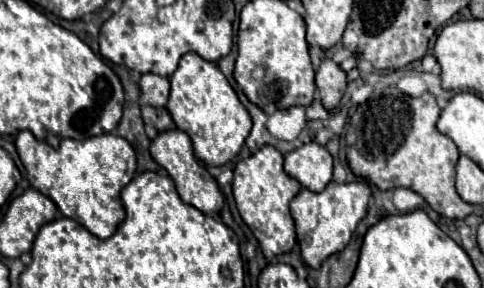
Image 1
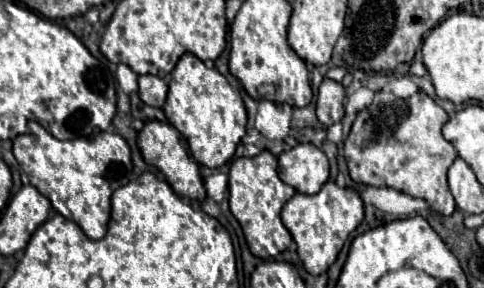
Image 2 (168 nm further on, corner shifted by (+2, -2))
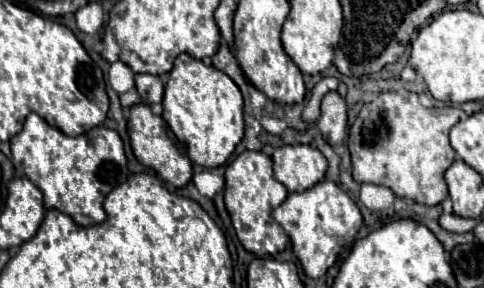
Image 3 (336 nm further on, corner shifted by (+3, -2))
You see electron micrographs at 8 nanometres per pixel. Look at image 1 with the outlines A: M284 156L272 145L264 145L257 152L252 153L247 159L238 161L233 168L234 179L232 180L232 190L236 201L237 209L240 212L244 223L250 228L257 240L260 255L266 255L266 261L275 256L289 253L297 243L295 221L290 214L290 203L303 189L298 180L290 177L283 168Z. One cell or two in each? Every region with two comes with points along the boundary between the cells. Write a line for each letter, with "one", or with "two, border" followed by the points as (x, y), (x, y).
A: one

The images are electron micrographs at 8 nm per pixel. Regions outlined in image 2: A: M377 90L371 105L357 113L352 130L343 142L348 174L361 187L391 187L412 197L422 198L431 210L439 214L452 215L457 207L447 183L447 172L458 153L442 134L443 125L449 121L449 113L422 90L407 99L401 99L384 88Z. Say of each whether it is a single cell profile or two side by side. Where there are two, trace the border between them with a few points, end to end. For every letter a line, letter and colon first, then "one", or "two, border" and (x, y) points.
A: one

